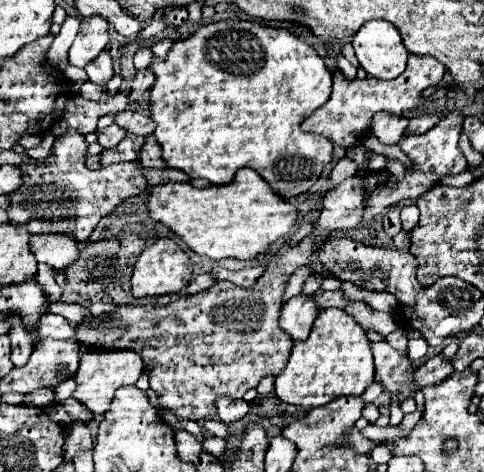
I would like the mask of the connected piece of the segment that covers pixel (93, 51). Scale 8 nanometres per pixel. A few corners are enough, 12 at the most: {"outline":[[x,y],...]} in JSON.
{"outline":[[82,19],[68,63],[86,67],[106,49],[108,23]]}

